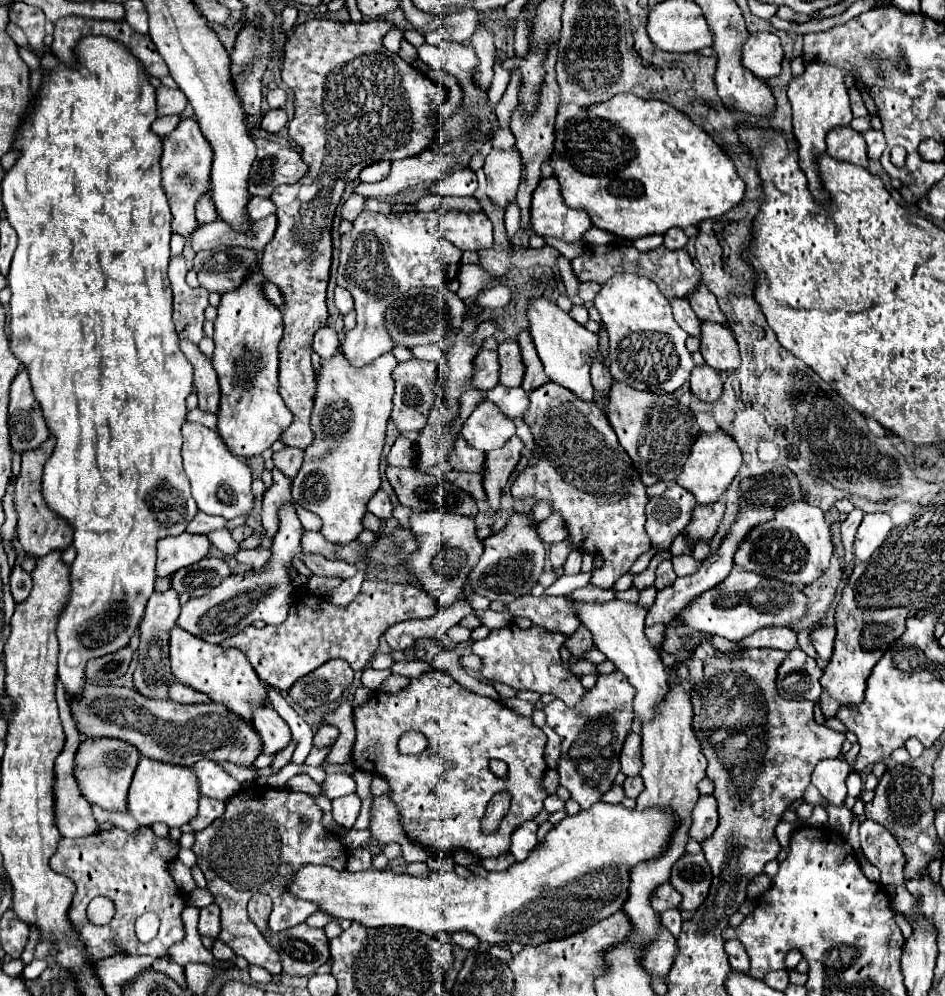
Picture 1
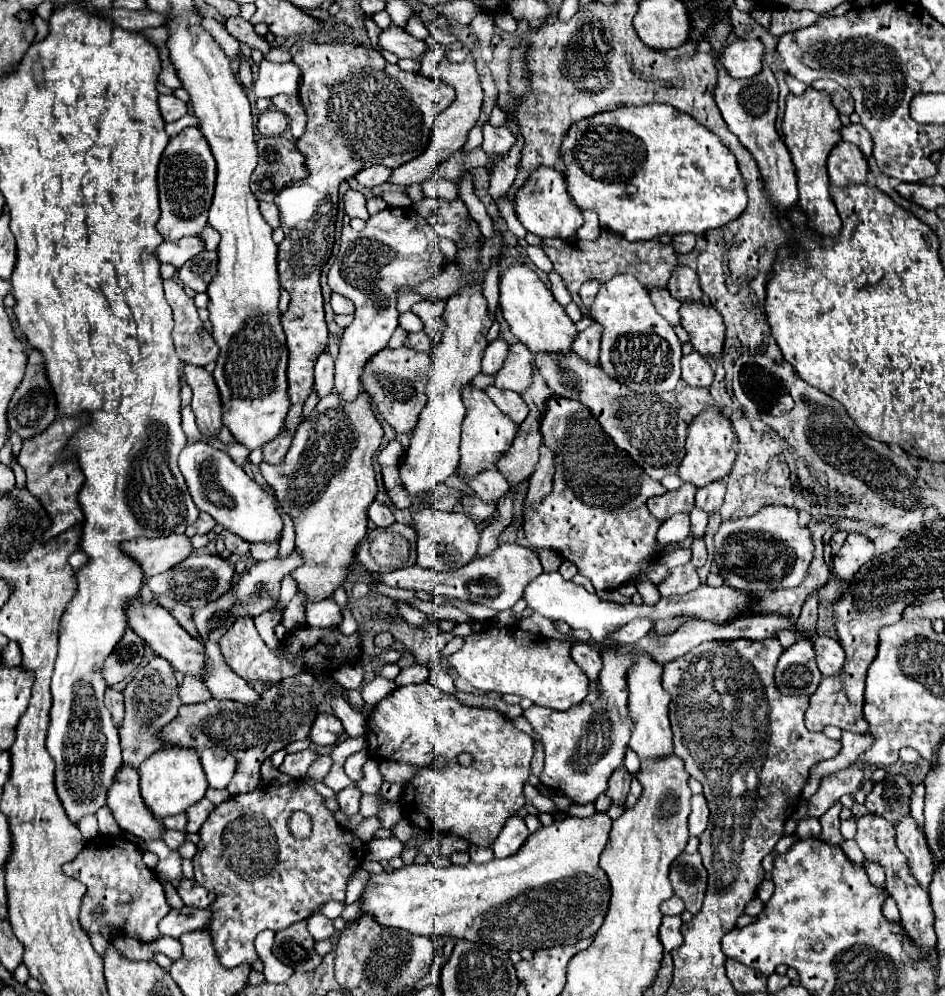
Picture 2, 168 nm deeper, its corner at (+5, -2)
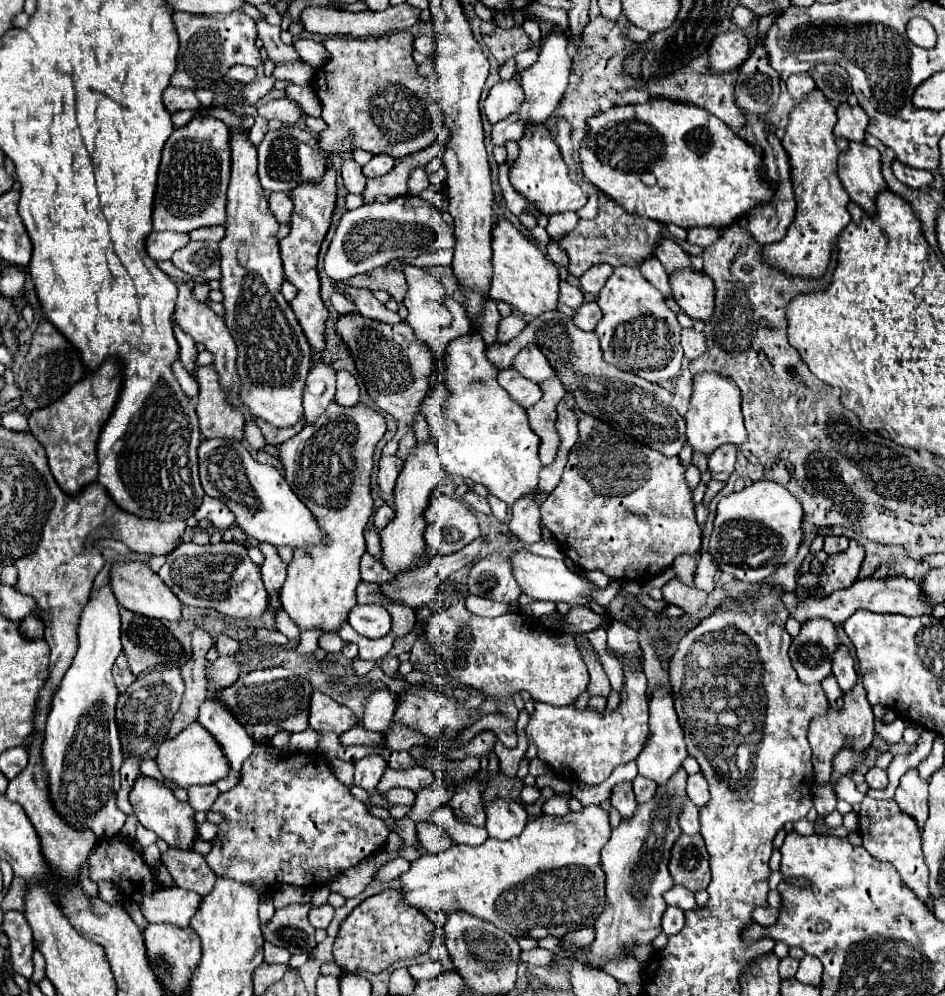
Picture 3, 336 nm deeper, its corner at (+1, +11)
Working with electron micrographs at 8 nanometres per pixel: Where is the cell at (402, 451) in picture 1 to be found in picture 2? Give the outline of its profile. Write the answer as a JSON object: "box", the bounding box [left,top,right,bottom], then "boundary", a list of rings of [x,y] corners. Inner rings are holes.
{"box":[378,442,402,466],"boundary":[[[390,442],[382,452],[380,452],[380,456],[378,456],[378,462],[382,464],[382,466],[398,466],[400,464],[400,460],[402,460],[402,446],[400,446],[400,442]]]}

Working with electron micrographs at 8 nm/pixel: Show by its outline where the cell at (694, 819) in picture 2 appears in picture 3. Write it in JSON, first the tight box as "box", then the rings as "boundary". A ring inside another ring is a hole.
{"box":[688,773,710,807],"boundary":[[[702,773],[690,775],[688,777],[688,799],[696,805],[696,807],[704,807],[710,801],[710,793],[708,793],[708,783],[702,777]]]}

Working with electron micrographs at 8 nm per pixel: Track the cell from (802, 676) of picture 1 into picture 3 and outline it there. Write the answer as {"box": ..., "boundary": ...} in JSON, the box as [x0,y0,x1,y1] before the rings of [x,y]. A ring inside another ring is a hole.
{"box":[790,619,838,683],"boundary":[[[810,619],[790,645],[790,661],[802,683],[820,683],[830,675],[830,659],[838,645],[836,629],[826,619]]]}

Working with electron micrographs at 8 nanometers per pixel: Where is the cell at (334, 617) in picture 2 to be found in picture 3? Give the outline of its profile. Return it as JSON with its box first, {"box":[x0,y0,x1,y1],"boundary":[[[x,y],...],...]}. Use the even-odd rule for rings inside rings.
{"box":[348,605,392,639],"boundary":[[[356,605],[348,613],[350,625],[364,637],[378,639],[390,633],[392,617],[380,605]]]}

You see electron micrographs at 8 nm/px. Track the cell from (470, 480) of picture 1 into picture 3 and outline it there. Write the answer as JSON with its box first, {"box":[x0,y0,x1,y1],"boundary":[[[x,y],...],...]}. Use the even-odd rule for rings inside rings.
{"box":[464,491,490,513],"boundary":[[[468,491],[466,495],[464,495],[464,501],[472,507],[472,509],[476,509],[476,511],[482,511],[482,513],[490,513],[490,505],[488,505],[488,501],[484,499],[484,497],[480,497],[480,495],[476,495],[474,491]]]}

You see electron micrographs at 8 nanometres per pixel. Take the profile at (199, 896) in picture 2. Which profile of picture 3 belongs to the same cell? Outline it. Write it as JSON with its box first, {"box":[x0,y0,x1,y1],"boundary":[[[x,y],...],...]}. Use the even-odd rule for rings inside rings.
{"box":[162,847,216,895],"boundary":[[[168,847],[162,853],[162,863],[168,867],[176,885],[200,895],[208,895],[214,889],[216,875],[206,865],[204,857],[196,851],[182,851]]]}

